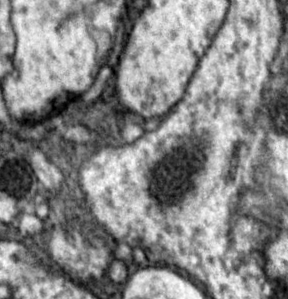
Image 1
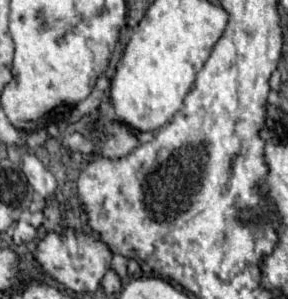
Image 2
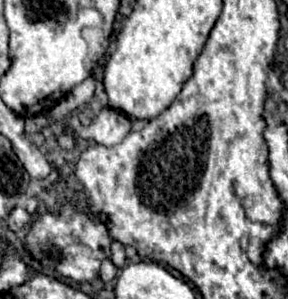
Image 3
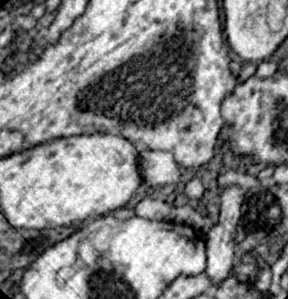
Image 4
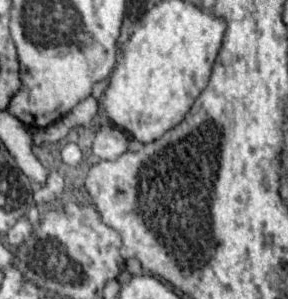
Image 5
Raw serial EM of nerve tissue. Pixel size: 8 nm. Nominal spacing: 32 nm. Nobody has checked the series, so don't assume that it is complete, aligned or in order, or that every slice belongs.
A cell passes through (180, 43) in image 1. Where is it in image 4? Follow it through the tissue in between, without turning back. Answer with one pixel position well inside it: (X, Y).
(65, 178)

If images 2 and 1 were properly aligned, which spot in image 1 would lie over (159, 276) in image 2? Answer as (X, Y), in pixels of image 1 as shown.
(165, 265)

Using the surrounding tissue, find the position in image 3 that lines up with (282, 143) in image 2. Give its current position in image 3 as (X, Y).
(277, 126)

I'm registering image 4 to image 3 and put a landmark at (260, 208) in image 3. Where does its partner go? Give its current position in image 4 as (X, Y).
(115, 0)

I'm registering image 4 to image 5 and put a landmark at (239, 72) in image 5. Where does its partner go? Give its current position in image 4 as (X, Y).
(20, 120)

